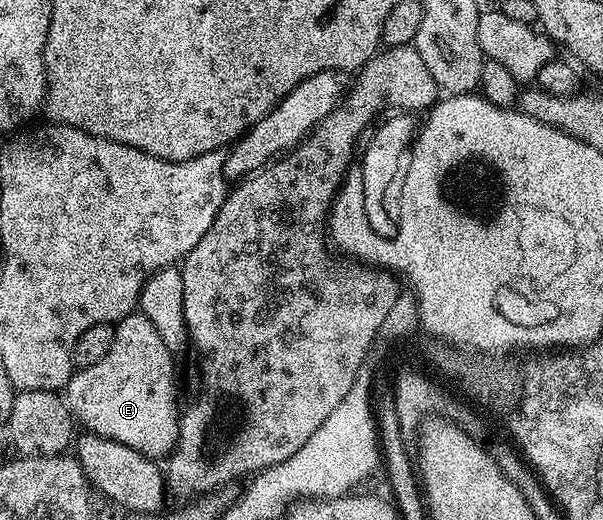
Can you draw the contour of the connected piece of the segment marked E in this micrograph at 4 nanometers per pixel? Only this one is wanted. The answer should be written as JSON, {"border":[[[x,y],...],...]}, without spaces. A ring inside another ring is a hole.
{"border":[[[142,313],[127,315],[115,324],[115,336],[113,337],[113,345],[109,349],[109,353],[105,353],[105,357],[101,357],[101,361],[97,361],[97,365],[78,368],[78,370],[72,374],[71,380],[68,381],[65,388],[65,398],[68,407],[71,408],[72,416],[74,416],[78,422],[80,419],[80,421],[87,426],[84,428],[86,428],[90,434],[100,435],[113,441],[121,441],[121,445],[129,445],[149,459],[156,461],[162,460],[164,457],[170,455],[171,450],[175,448],[175,442],[179,436],[179,417],[181,414],[181,403],[175,400],[175,363],[171,359],[174,359],[173,352],[165,349],[165,341],[161,341],[161,333],[157,333],[157,329],[153,329],[151,322],[147,320]]]}

